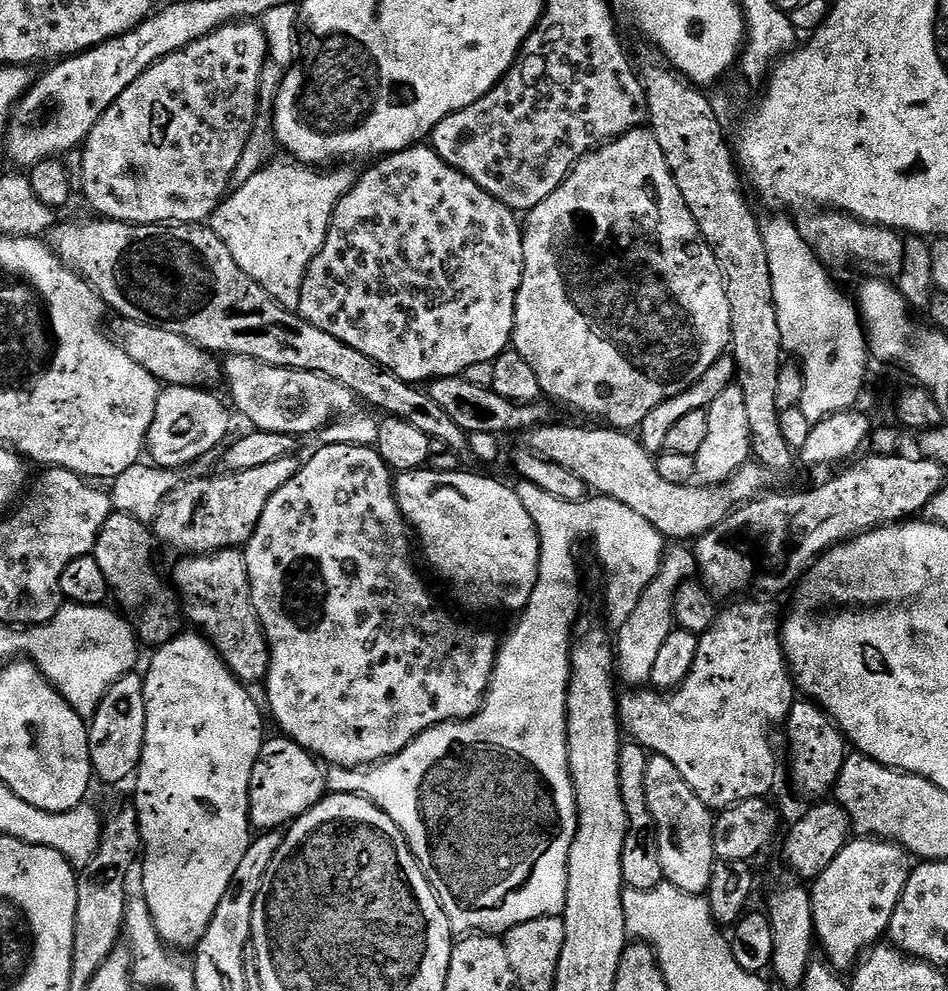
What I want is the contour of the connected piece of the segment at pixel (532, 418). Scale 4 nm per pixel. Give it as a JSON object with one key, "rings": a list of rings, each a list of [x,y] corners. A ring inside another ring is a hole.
{"rings":[[[463,375],[444,376],[440,380],[433,380],[427,385],[426,391],[430,398],[434,398],[434,402],[438,402],[438,407],[446,410],[446,414],[450,414],[454,422],[458,422],[460,429],[469,434],[473,432],[485,432],[495,436],[505,434],[504,432],[523,434],[549,419],[547,403],[515,404],[492,391],[491,387],[470,383]]]}

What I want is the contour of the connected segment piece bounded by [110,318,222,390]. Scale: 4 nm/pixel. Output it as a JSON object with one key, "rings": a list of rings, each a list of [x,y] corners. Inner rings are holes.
{"rings":[[[123,318],[113,319],[110,334],[142,370],[150,373],[154,379],[164,386],[178,388],[207,389],[207,384],[217,384],[222,378],[222,366],[213,353],[202,346],[182,338],[182,334],[170,334],[170,330],[162,330],[158,326],[150,326],[146,322],[134,322]],[[217,360],[217,362],[216,362]]]}

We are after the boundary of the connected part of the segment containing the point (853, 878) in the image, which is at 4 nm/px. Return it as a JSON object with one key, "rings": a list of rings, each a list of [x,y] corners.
{"rings":[[[852,838],[844,845],[838,858],[834,858],[821,876],[816,877],[810,888],[816,940],[819,951],[821,948],[825,952],[827,963],[837,972],[851,973],[865,953],[881,943],[913,867],[909,853],[895,842]]]}

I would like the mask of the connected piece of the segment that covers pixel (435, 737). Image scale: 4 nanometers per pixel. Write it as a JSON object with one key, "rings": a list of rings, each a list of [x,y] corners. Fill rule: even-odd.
{"rings":[[[525,483],[523,487],[519,489],[522,506],[526,506],[540,535],[540,577],[534,586],[534,594],[530,594],[530,602],[519,613],[520,621],[516,624],[517,628],[508,637],[503,637],[500,650],[496,653],[496,668],[492,671],[492,685],[488,688],[488,694],[480,713],[471,716],[469,720],[439,724],[436,728],[426,730],[417,740],[406,745],[398,755],[391,756],[389,760],[375,766],[369,766],[363,770],[332,766],[326,772],[329,789],[351,792],[353,796],[365,796],[366,799],[377,804],[400,827],[400,833],[404,835],[408,849],[414,854],[425,878],[436,891],[436,897],[444,907],[444,913],[448,915],[452,931],[456,934],[506,932],[509,928],[518,926],[522,922],[530,922],[543,916],[560,916],[566,902],[568,859],[570,858],[570,846],[574,842],[576,833],[576,788],[572,785],[572,775],[568,765],[568,683],[572,677],[572,645],[574,643],[572,623],[575,622],[576,615],[580,612],[580,572],[576,569],[576,543],[580,539],[592,539],[596,543],[596,556],[604,563],[604,568],[608,571],[608,589],[604,592],[604,600],[608,603],[608,616],[616,626],[624,624],[626,618],[630,618],[634,606],[638,606],[638,598],[642,598],[642,590],[646,590],[646,586],[650,586],[650,582],[654,582],[654,578],[659,574],[666,553],[664,535],[654,526],[650,526],[650,522],[646,522],[642,514],[637,514],[635,510],[630,510],[630,506],[614,498],[596,494],[577,502],[554,498],[554,494],[546,494],[546,490],[535,488],[530,483]]]}

